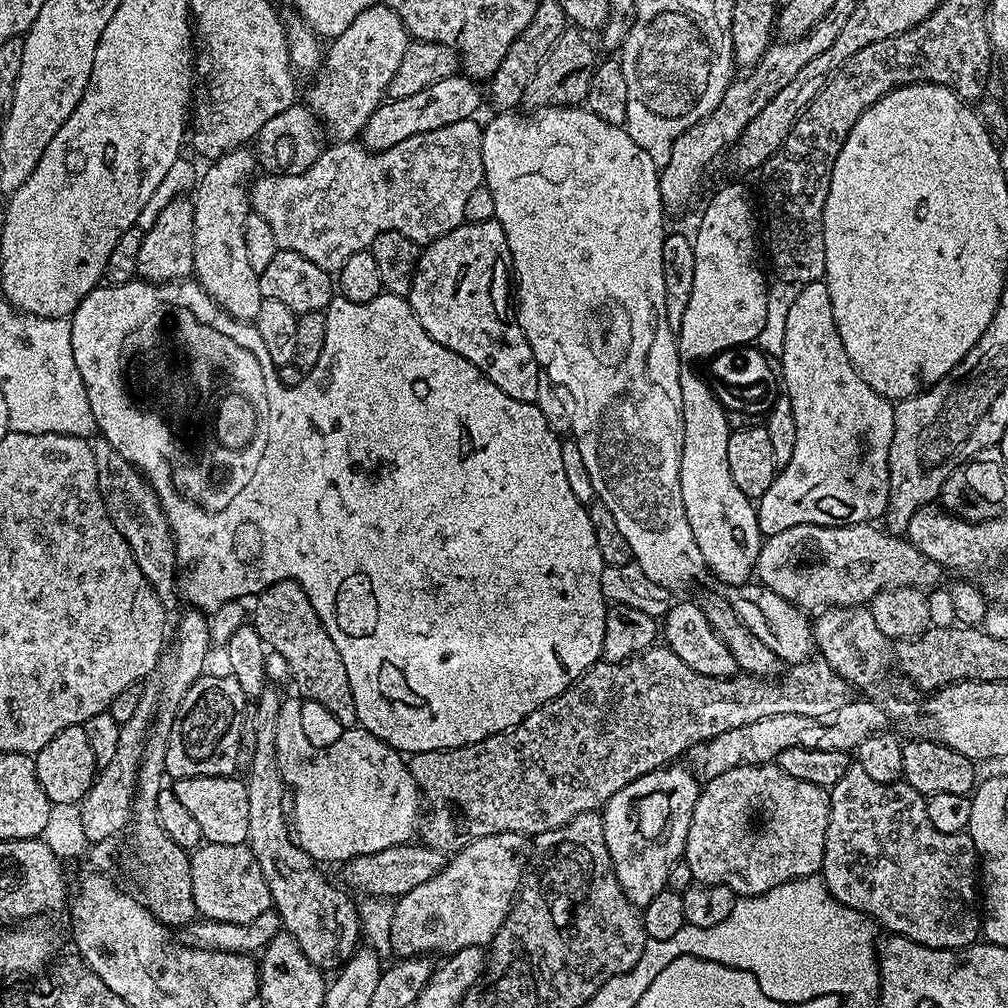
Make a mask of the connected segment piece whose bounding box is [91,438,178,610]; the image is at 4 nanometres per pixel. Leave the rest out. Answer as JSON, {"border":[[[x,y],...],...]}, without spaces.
{"border":[[[103,438],[93,439],[91,445],[94,450],[94,466],[98,474],[98,490],[110,514],[110,522],[114,522],[118,534],[126,538],[126,546],[130,546],[134,554],[134,562],[138,562],[138,570],[142,570],[146,582],[150,582],[150,586],[158,594],[165,609],[172,610],[172,607],[178,604],[178,589],[176,586],[176,543],[172,537],[172,527],[168,525],[168,515],[164,513],[164,507],[160,505],[156,491],[144,479],[144,473],[139,468],[135,468],[130,461],[122,458],[122,454],[118,454],[118,450],[114,450],[114,446],[110,446],[110,442],[106,442]]]}

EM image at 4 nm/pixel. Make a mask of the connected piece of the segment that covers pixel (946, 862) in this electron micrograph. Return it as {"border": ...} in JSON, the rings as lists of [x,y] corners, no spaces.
{"border":[[[853,763],[830,790],[830,822],[826,830],[824,887],[840,904],[865,912],[881,929],[905,936],[927,948],[969,948],[982,936],[982,912],[978,907],[978,857],[967,831],[942,834],[934,830],[926,814],[926,797],[909,784],[874,782],[862,766]]]}

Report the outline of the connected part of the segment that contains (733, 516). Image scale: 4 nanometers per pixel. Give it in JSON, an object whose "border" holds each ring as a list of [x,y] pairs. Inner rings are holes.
{"border":[[[688,366],[680,369],[684,411],[684,445],[680,467],[682,506],[686,506],[686,522],[690,522],[690,530],[694,530],[694,542],[698,542],[707,571],[711,575],[713,572],[727,586],[739,586],[749,583],[753,575],[762,533],[756,517],[756,504],[742,494],[734,478],[730,478],[730,458],[726,458],[730,435],[729,413],[709,381],[705,380]]]}

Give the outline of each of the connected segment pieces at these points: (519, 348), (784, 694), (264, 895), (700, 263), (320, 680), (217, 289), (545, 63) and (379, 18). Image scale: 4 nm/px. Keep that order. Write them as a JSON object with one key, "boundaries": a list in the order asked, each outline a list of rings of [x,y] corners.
{"boundaries":[[[[495,218],[486,222],[467,222],[458,225],[444,236],[439,236],[420,253],[420,261],[414,274],[414,282],[407,296],[411,315],[422,322],[422,330],[438,342],[438,346],[446,346],[446,350],[454,350],[464,359],[465,364],[478,366],[502,394],[510,394],[518,402],[534,404],[537,395],[538,376],[542,371],[540,363],[534,358],[530,342],[520,329],[520,321],[514,315],[514,304],[508,301],[510,292],[510,261],[512,255],[506,242],[506,234]]],[[[667,646],[647,648],[639,656],[633,656],[631,660],[623,660],[620,664],[598,662],[593,668],[586,669],[584,674],[579,676],[567,690],[558,694],[558,698],[538,706],[538,710],[534,710],[534,714],[530,714],[518,726],[493,736],[487,736],[486,739],[477,744],[467,744],[461,748],[443,748],[442,750],[418,752],[407,761],[414,782],[420,788],[421,797],[426,801],[426,819],[422,824],[423,843],[429,844],[434,850],[442,850],[445,854],[455,854],[464,847],[466,838],[502,834],[503,832],[513,832],[525,838],[538,837],[544,832],[549,832],[566,822],[570,822],[578,814],[603,809],[608,800],[614,798],[614,794],[618,794],[618,790],[630,786],[630,782],[642,778],[647,772],[679,761],[676,759],[683,752],[685,755],[695,744],[702,744],[705,740],[714,738],[718,734],[726,734],[738,726],[758,722],[758,718],[774,718],[774,714],[798,714],[799,716],[818,718],[822,714],[831,714],[834,710],[842,710],[842,706],[846,706],[854,698],[852,685],[843,680],[822,658],[812,658],[807,662],[791,665],[787,671],[789,672],[777,684],[772,681],[772,678],[761,678],[749,674],[710,678],[706,674],[698,674],[698,670],[690,670],[690,666],[686,666],[686,662],[682,662],[682,658],[678,658],[678,654],[671,652]]],[[[204,842],[191,853],[190,859],[194,902],[203,919],[249,924],[258,918],[258,914],[266,914],[273,907],[270,886],[266,886],[262,866],[258,866],[258,858],[254,858],[247,843],[222,846]]],[[[728,184],[709,198],[700,216],[700,229],[692,240],[694,290],[678,329],[681,361],[699,358],[704,336],[708,336],[708,352],[712,358],[728,348],[748,346],[760,339],[760,331],[766,322],[769,281],[764,280],[764,272],[760,269],[756,212],[747,196],[742,185]]],[[[279,580],[256,597],[257,609],[251,616],[251,623],[265,645],[271,651],[282,654],[289,667],[291,683],[296,683],[299,695],[304,700],[313,700],[334,714],[343,729],[351,728],[357,723],[356,707],[352,683],[346,674],[346,666],[342,662],[342,654],[338,654],[338,646],[334,646],[334,638],[326,634],[326,626],[322,626],[320,613],[310,606],[310,596],[297,580]]],[[[243,146],[227,152],[207,165],[204,177],[196,184],[196,196],[191,197],[194,210],[194,280],[200,288],[218,304],[226,314],[236,320],[255,321],[258,306],[262,306],[264,295],[260,289],[260,277],[250,266],[246,254],[246,218],[250,211],[250,185],[258,172],[258,161],[251,147]]],[[[569,27],[554,42],[554,46],[542,58],[538,70],[526,82],[524,91],[523,107],[528,110],[539,110],[541,108],[563,108],[565,106],[580,106],[588,99],[590,82],[598,63],[598,55],[592,49],[592,44],[581,29]]],[[[377,2],[374,7],[362,10],[342,34],[334,37],[329,48],[327,45],[306,104],[320,121],[323,131],[333,136],[333,141],[352,142],[363,133],[366,122],[385,99],[390,78],[394,78],[409,43],[402,18]]]]}

